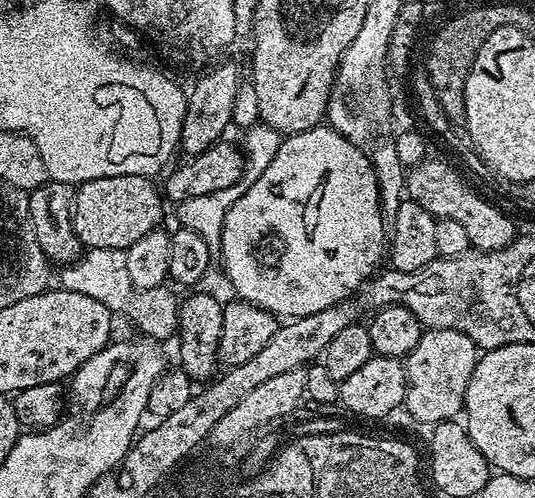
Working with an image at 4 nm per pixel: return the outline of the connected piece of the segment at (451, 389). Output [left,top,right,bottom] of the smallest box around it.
[403,329,478,427]

